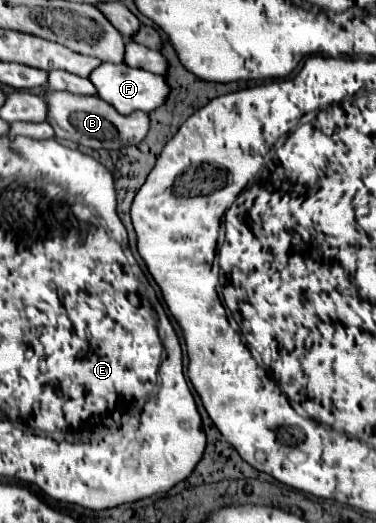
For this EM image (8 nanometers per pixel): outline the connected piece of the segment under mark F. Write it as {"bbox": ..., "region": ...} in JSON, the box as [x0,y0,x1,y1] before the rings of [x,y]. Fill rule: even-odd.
{"bbox":[89,62,169,114],"region":[[[103,62],[101,66],[97,66],[89,74],[89,80],[93,82],[99,98],[109,102],[119,114],[129,114],[133,110],[143,110],[143,112],[155,110],[165,100],[165,94],[169,94],[169,88],[165,86],[165,78],[163,76],[145,72],[145,70],[139,70],[139,68],[129,68],[125,64]]]}

